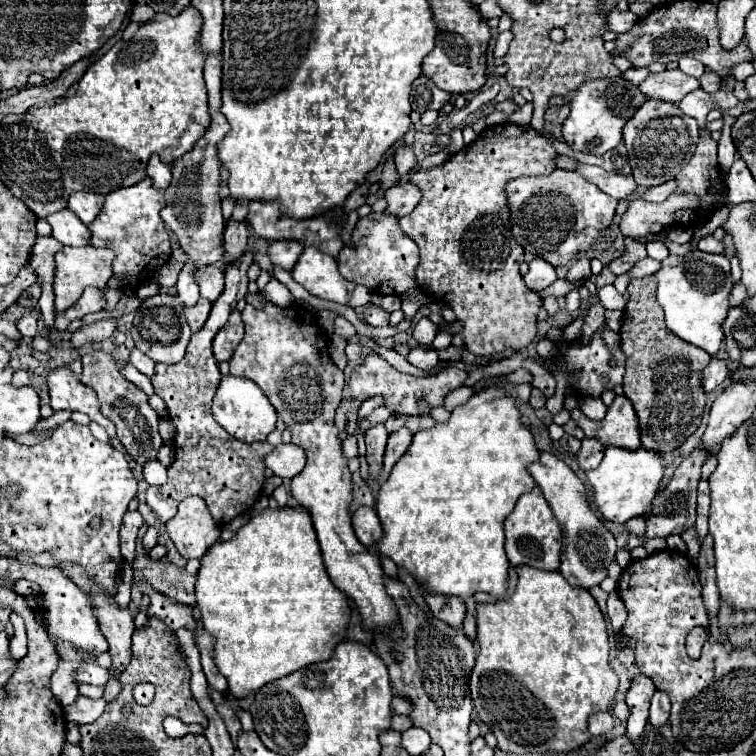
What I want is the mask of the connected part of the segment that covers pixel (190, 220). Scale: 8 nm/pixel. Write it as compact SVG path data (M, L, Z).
M217 55L217 59L209 59L209 63L205 63L205 83L207 83L207 91L209 91L209 113L211 113L211 125L207 129L207 133L197 141L197 145L185 153L183 157L179 157L175 163L173 163L173 181L171 185L165 189L165 199L167 199L167 205L165 209L161 211L161 217L165 221L165 225L175 231L175 235L179 237L179 243L181 243L181 249L189 255L187 257L187 263L193 263L197 269L199 267L205 267L205 265L211 265L215 261L219 261L223 257L223 229L225 229L225 223L223 223L223 215L221 215L221 199L217 195L219 191L219 169L221 169L221 163L217 159L217 143L227 135L229 131L229 123L225 119L223 113L219 113L221 109L221 55Z

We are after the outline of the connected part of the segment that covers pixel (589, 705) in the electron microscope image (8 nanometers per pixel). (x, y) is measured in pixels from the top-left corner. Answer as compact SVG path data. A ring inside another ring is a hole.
M521 565L517 575L517 589L511 597L495 603L477 603L479 653L469 677L471 699L479 719L489 725L501 751L515 755L569 753L591 739L587 729L589 717L613 709L619 677L607 659L607 623L589 591L571 587L559 571Z

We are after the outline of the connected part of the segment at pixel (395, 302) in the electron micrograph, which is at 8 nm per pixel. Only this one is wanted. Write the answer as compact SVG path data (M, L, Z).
M372 293L371 302L379 305L387 311L395 311L401 309L402 301L397 295L381 295L380 293Z

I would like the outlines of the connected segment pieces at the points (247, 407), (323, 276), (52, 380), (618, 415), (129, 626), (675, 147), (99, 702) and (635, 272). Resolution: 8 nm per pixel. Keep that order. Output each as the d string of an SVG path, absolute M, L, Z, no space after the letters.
M227 375L221 379L221 385L213 397L213 405L211 405L213 417L215 421L235 439L245 441L245 443L253 443L253 441L265 441L267 435L275 429L275 421L277 421L277 413L273 409L273 405L269 403L269 399L265 397L265 393L249 379L241 379L241 377L233 377Z
M317 247L303 249L299 263L293 267L291 275L301 287L305 287L311 295L319 299L349 305L353 297L355 285L337 271L335 259L319 251Z
M61 365L61 367L49 369L45 381L49 387L53 411L57 411L57 409L81 411L81 413L89 415L91 421L99 423L107 431L109 437L115 437L115 425L101 415L95 391L91 387L87 387L85 383L81 383L75 377L75 373L71 371L71 367Z
M615 397L613 405L607 409L607 415L601 421L589 421L575 417L577 425L587 433L587 437L595 437L605 447L620 447L635 451L639 445L639 427L635 419L633 405L627 399Z
M101 595L93 599L93 605L99 627L109 641L109 655L113 657L109 677L117 679L131 661L131 635L135 631L133 615L129 609L121 611L115 599L101 599Z
M647 99L647 103L643 103L623 127L623 143L627 147L631 173L637 185L653 187L669 179L675 179L693 157L697 139L699 139L697 119L681 115L681 111L677 111L673 103Z
M79 695L75 705L71 705L65 715L67 715L67 721L73 721L73 723L89 723L93 719L97 719L105 709L105 699L89 699L89 697L83 697Z
M645 257L645 259L639 259L631 271L627 271L629 277L645 277L645 275L653 275L659 267L659 261L651 259L651 257Z

